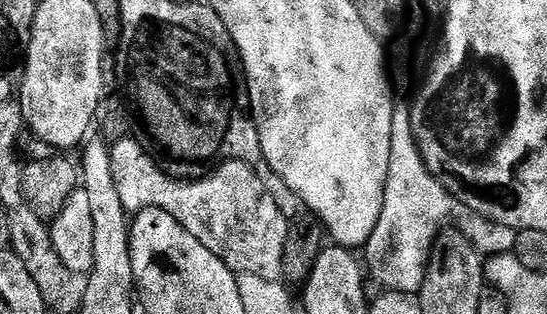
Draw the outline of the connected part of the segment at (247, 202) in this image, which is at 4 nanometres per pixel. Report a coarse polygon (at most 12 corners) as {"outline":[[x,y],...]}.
{"outline":[[111,146],[127,214],[166,211],[233,273],[281,280],[290,221],[252,166],[199,179]]}

